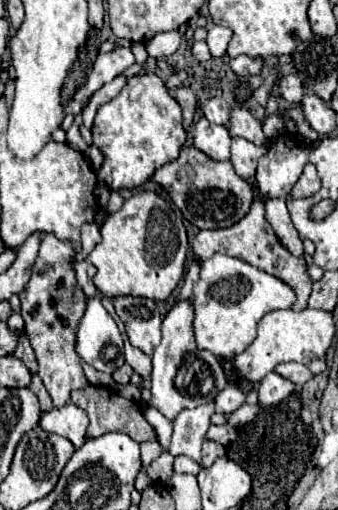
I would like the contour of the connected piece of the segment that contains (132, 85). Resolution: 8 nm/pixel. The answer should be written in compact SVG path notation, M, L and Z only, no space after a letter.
M139 73L129 77L125 87L119 91L117 97L103 103L95 115L95 137L93 145L97 145L105 157L101 169L97 171L97 179L105 181L113 191L119 189L135 189L143 185L157 169L175 161L179 151L187 139L187 133L181 123L181 109L179 103L167 93L165 83L155 73Z

